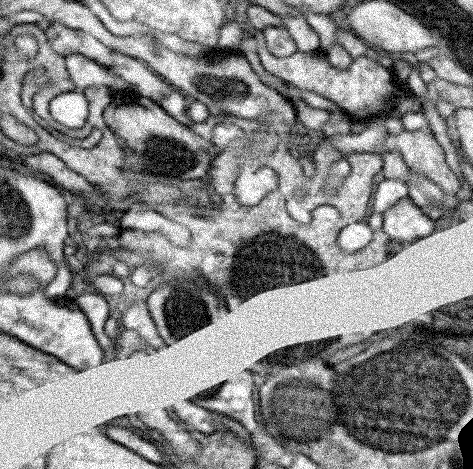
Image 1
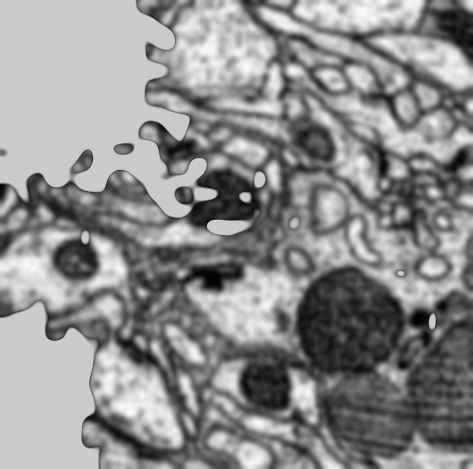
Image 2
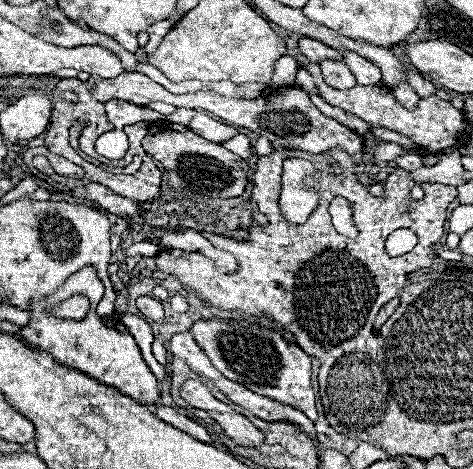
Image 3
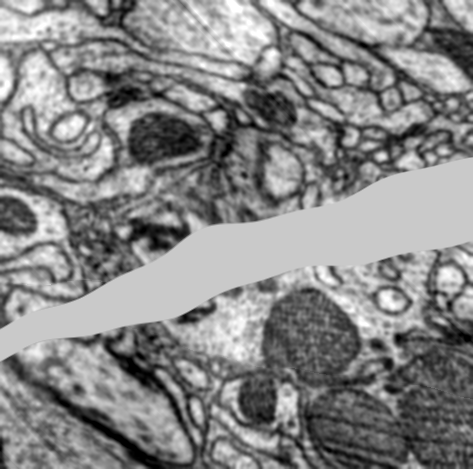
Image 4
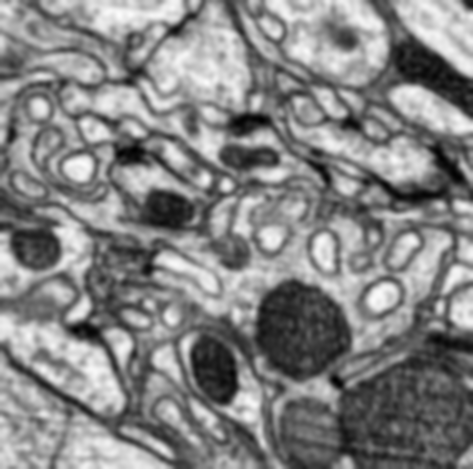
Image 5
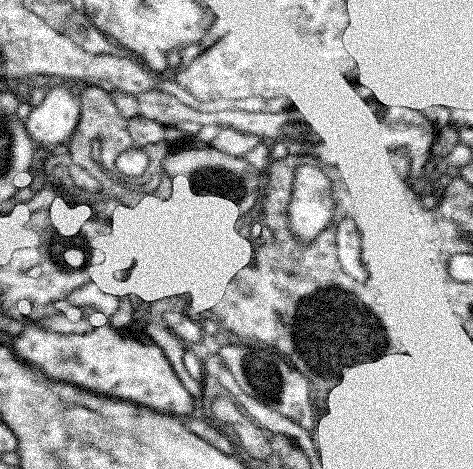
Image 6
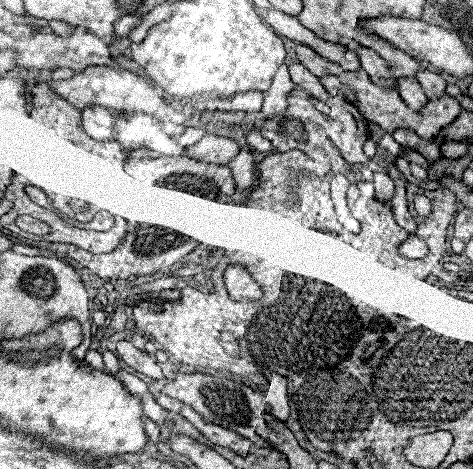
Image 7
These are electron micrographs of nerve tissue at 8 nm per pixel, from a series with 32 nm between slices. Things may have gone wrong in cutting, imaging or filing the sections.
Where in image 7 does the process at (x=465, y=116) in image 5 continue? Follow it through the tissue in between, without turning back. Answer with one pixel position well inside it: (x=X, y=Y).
(x=416, y=38)

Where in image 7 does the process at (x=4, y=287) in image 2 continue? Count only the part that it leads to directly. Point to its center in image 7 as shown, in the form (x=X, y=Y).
(x=7, y=293)

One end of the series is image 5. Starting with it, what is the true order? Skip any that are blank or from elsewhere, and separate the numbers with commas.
5, 1, 3, 6, 4, 2, 7

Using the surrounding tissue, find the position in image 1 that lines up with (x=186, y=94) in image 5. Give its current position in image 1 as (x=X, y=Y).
(x=145, y=22)

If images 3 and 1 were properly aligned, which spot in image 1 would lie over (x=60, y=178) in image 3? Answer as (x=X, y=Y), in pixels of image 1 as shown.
(x=9, y=142)

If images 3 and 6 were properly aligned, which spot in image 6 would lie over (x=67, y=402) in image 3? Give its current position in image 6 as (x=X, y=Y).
(x=56, y=417)

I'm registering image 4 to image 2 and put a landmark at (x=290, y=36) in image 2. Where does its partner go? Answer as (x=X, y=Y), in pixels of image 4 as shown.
(x=295, y=30)

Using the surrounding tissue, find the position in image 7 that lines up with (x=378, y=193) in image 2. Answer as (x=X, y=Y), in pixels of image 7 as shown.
(x=361, y=156)

